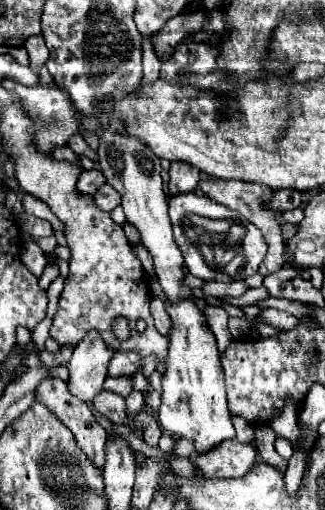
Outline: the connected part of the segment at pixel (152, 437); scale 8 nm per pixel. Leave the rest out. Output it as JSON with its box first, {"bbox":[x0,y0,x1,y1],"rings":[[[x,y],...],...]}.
{"bbox":[134,411,162,447],"rings":[[[144,411],[136,413],[134,425],[144,425],[144,429],[142,429],[142,439],[144,439],[148,445],[152,445],[152,447],[158,445],[158,439],[160,439],[162,431],[158,429],[160,425],[158,425],[158,421],[156,421],[152,415],[148,415],[148,413],[144,413]]]}

